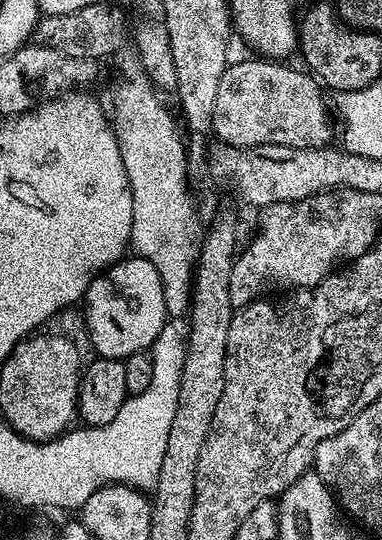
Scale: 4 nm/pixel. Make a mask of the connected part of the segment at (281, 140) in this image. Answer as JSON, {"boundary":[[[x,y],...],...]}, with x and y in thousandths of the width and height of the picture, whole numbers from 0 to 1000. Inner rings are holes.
{"boundary":[[[707,107],[665,109],[597,117],[589,137],[579,137],[560,250],[573,250],[571,257],[581,265],[613,274],[696,267],[780,274],[864,269],[872,215],[861,206],[861,185],[846,180],[848,165],[838,150],[801,131],[793,135],[759,126],[751,115],[723,115]]]}

